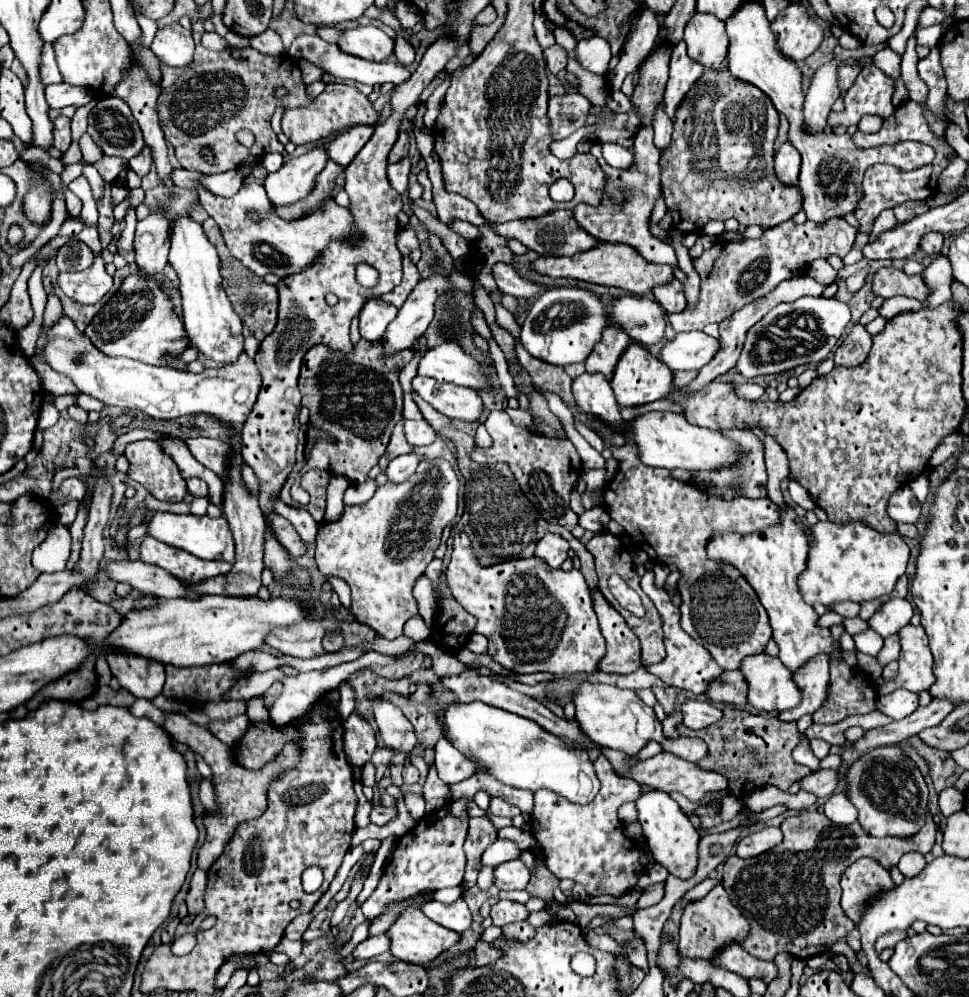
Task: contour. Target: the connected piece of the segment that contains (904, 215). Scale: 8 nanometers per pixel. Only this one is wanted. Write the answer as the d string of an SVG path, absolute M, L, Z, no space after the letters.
M904 202L904 204L898 204L894 206L894 216L898 220L898 224L904 224L904 222L910 222L912 218L924 214L930 206L926 202Z

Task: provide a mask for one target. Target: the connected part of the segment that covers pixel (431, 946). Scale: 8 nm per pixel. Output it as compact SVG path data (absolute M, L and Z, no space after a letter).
M416 908L402 910L400 916L396 918L396 922L386 930L386 934L390 936L390 954L394 958L398 958L398 960L402 960L406 964L420 964L420 966L428 966L436 956L450 950L460 938L458 932L452 932L452 930L432 922L430 918L426 918Z

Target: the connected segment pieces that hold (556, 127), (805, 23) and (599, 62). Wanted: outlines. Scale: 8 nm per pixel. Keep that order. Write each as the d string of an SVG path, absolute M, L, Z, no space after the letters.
M580 92L552 96L548 104L548 116L552 120L552 138L562 140L582 128L588 120L592 102Z
M798 2L782 10L770 28L776 36L776 48L794 62L808 58L822 42L822 28L808 18Z
M600 36L584 38L576 46L576 60L580 62L582 68L586 68L586 70L590 70L594 74L604 76L608 72L610 58L612 58L610 44Z

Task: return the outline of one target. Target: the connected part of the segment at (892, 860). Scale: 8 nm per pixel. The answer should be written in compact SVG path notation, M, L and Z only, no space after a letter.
M806 810L798 816L786 818L780 828L784 840L772 850L754 858L732 854L724 864L722 880L732 904L750 922L750 934L740 946L754 958L768 962L780 952L808 960L832 948L840 938L846 938L846 934L854 930L854 922L840 908L842 870L862 856L878 858L878 862L890 870L908 850L928 854L934 846L940 824L936 824L932 814L926 812L926 822L914 836L874 838L856 822L834 824L818 810Z

